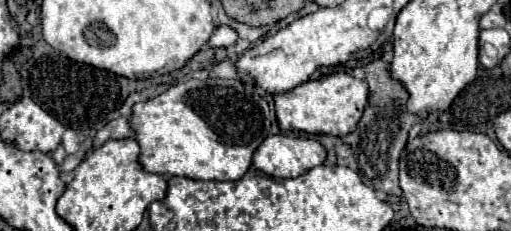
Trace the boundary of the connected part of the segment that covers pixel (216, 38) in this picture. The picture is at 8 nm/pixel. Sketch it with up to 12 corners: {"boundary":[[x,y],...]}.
{"boundary":[[221,25],[211,35],[211,47],[231,47],[237,41],[233,29]]}

